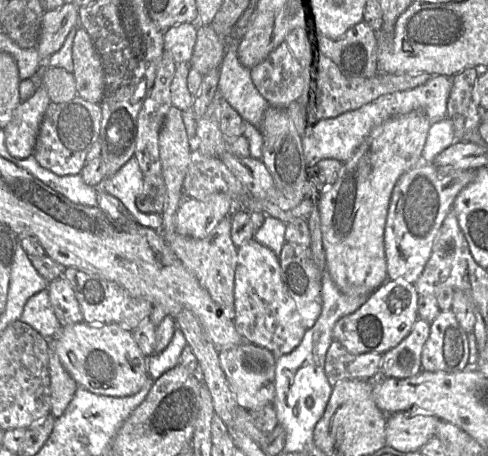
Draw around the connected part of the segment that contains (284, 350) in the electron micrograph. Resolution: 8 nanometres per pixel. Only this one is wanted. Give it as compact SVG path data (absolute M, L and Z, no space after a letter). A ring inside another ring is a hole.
M255 239L245 242L237 250L234 308L237 332L245 341L268 349L275 357L290 353L307 330L282 282L279 257Z

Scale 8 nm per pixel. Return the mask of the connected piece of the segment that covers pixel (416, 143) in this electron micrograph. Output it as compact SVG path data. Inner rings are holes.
M417 111L394 116L386 120L385 122L383 122L372 130L372 132L368 135L365 141L359 146L352 158L345 163L345 169L343 174L330 187L325 189L324 191L321 191L322 193L318 200L318 210L321 221L323 246L326 254L327 270L332 278L332 281L342 293L349 296L369 296L388 280L384 245L384 231L392 191L400 177L422 161L422 151L424 149L430 127L431 122L427 118L427 116L422 112Z

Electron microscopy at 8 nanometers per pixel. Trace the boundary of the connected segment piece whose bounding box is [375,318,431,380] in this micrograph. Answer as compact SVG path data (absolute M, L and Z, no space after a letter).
M418 318L410 333L396 347L383 354L375 380L405 379L419 374L422 371L422 349L429 338L430 327L430 323Z

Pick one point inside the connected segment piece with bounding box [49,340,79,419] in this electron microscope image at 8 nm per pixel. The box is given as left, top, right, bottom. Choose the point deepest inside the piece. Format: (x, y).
(63, 387)

